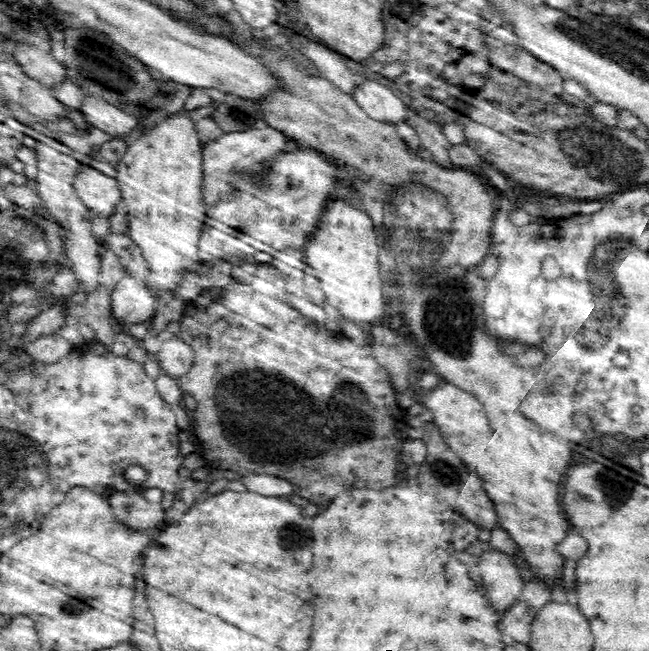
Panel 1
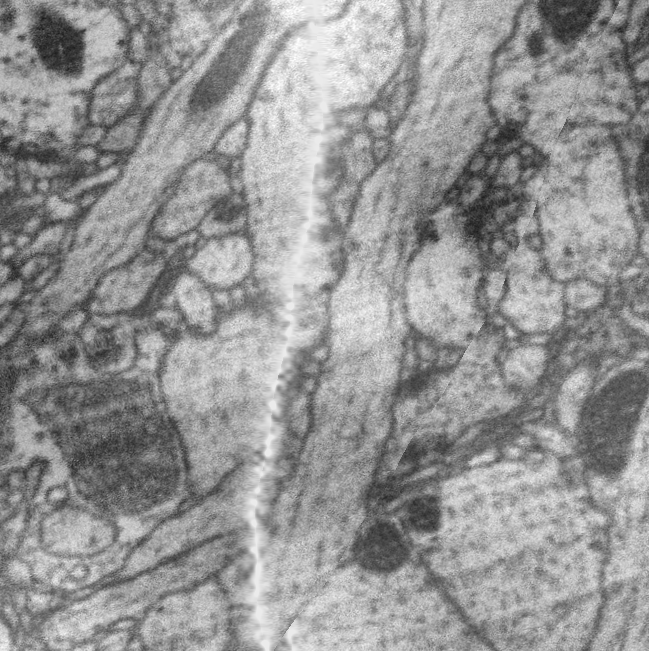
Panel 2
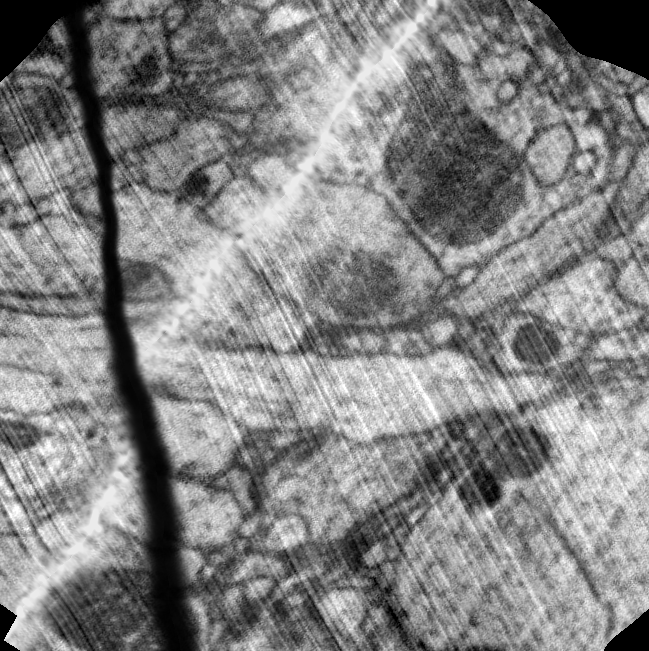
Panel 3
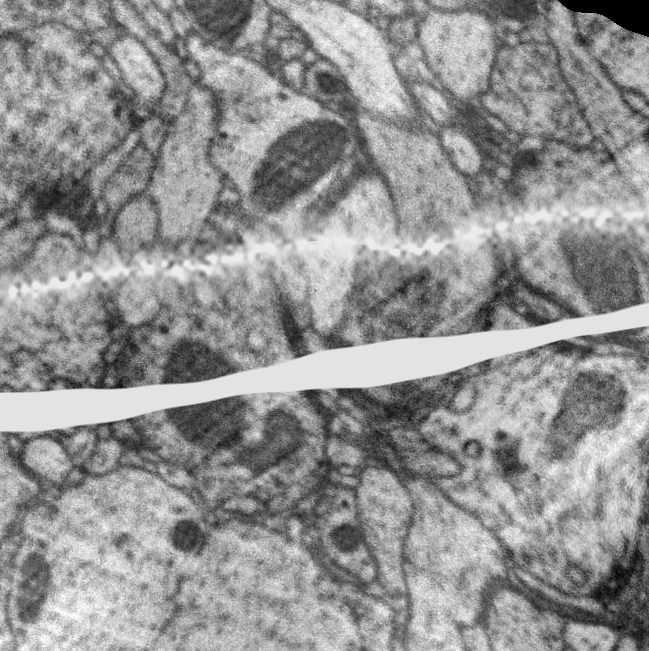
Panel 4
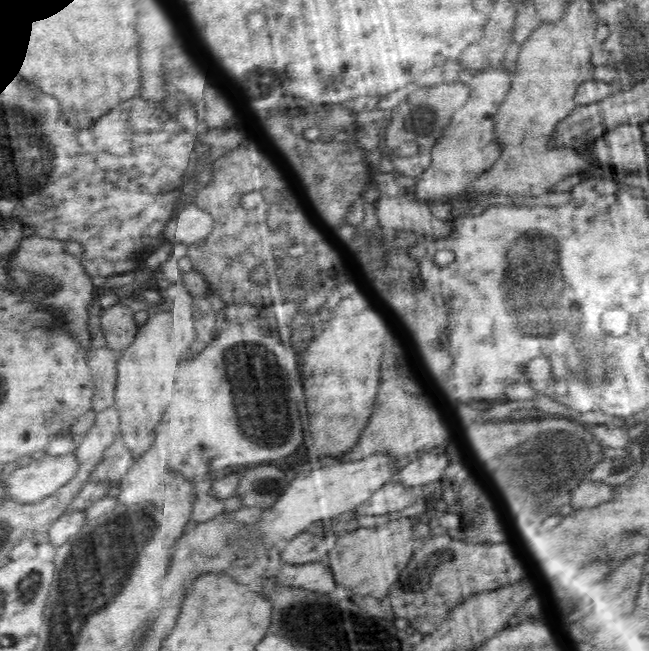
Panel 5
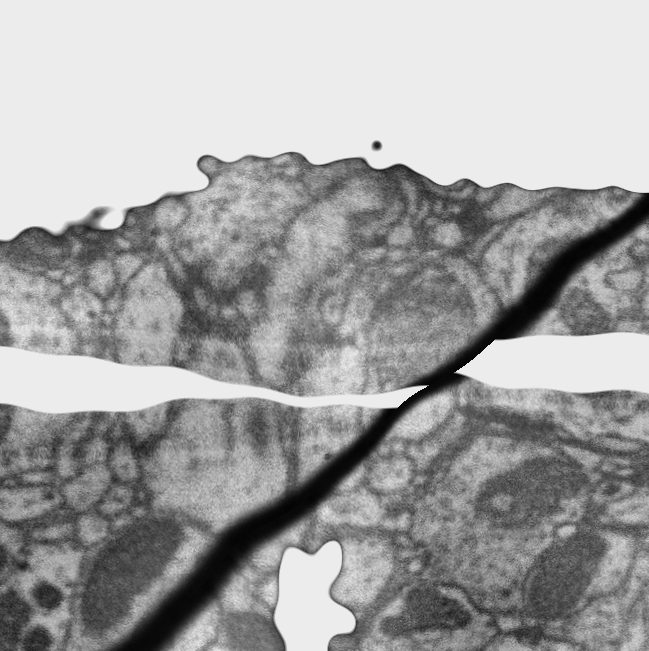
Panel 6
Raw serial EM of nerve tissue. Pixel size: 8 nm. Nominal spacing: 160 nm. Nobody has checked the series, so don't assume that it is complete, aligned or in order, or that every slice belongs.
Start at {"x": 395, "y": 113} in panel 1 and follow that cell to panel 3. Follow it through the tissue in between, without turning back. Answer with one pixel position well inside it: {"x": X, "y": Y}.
{"x": 270, "y": 170}

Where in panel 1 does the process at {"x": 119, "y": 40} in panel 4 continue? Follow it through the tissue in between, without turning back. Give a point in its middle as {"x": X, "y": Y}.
{"x": 100, "y": 192}

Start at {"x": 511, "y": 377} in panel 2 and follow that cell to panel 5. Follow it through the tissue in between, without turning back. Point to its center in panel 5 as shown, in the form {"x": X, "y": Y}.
{"x": 190, "y": 226}

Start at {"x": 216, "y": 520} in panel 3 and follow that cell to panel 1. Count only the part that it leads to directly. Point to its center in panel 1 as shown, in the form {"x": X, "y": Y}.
{"x": 160, "y": 176}

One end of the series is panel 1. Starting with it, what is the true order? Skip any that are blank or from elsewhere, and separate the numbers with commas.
1, 4, 5, 6, 3, 2

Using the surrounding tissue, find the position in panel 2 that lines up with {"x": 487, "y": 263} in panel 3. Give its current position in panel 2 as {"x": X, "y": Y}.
{"x": 187, "y": 505}

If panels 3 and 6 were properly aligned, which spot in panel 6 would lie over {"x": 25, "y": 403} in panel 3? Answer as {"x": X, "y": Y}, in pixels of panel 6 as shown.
{"x": 83, "y": 616}

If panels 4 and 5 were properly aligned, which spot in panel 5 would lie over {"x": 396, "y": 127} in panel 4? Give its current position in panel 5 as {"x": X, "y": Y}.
{"x": 338, "y": 482}

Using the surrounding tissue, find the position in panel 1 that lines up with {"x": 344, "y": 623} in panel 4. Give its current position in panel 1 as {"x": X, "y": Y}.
{"x": 460, "y": 599}

